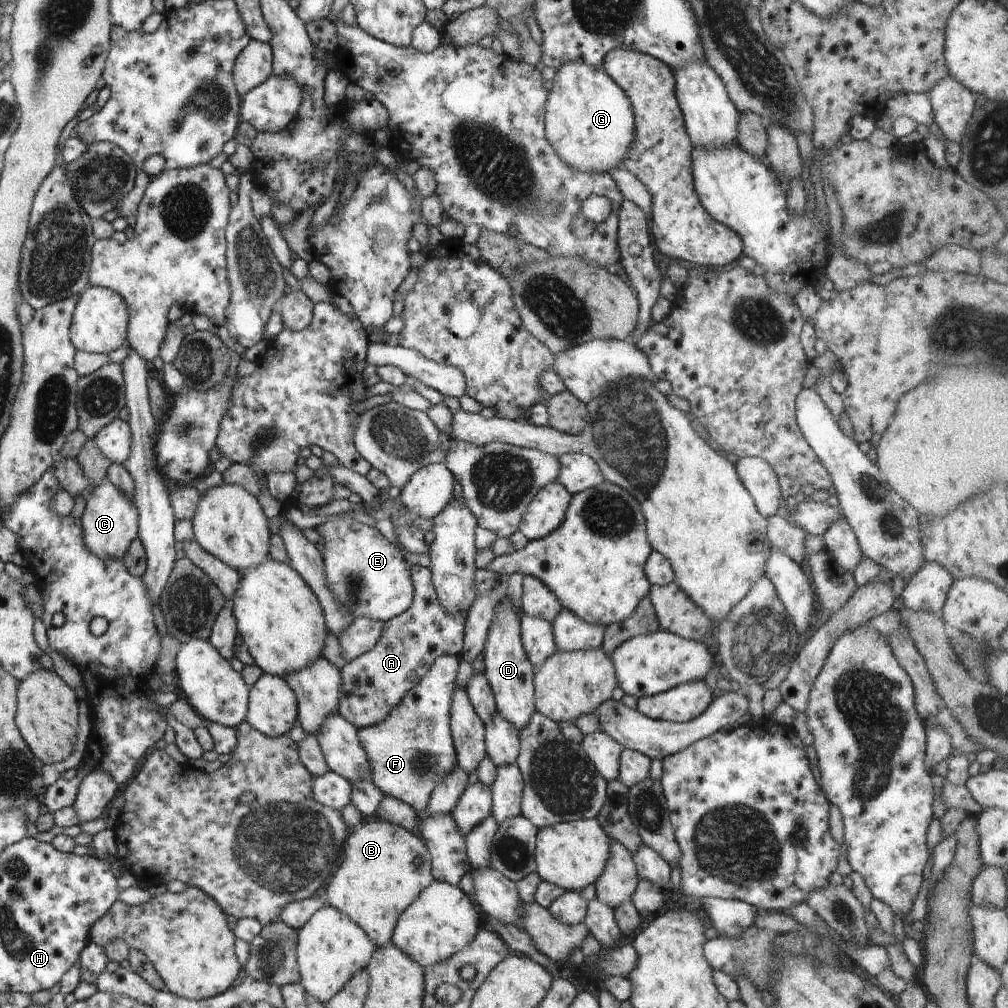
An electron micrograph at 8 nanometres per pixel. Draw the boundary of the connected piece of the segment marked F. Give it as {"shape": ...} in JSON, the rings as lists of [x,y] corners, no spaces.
{"shape":[[[443,655],[436,658],[423,677],[421,682],[412,686],[400,702],[379,724],[357,729],[356,735],[360,747],[366,754],[371,767],[371,780],[384,796],[393,798],[408,804],[417,814],[423,815],[428,807],[429,799],[438,782],[448,775],[457,764],[453,737],[451,734],[451,695],[455,690],[458,660],[453,655]]]}

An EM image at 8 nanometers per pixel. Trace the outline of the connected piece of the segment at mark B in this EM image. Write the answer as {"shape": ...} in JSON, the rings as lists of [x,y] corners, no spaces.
{"shape":[[[376,817],[364,819],[360,825],[350,831],[344,844],[343,860],[326,883],[322,895],[326,902],[339,912],[346,914],[361,930],[375,947],[386,947],[393,944],[393,931],[400,914],[415,902],[420,892],[434,879],[431,872],[431,857],[425,843],[402,826],[394,825]]]}

